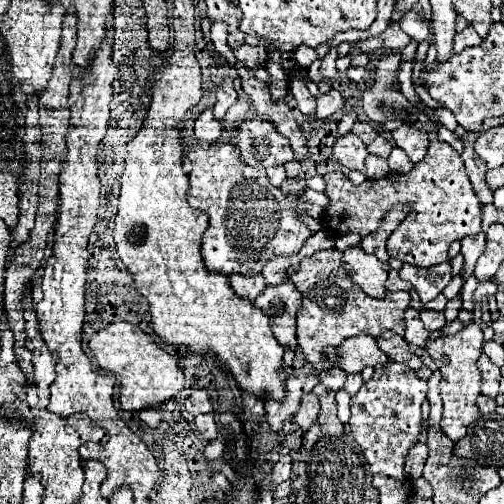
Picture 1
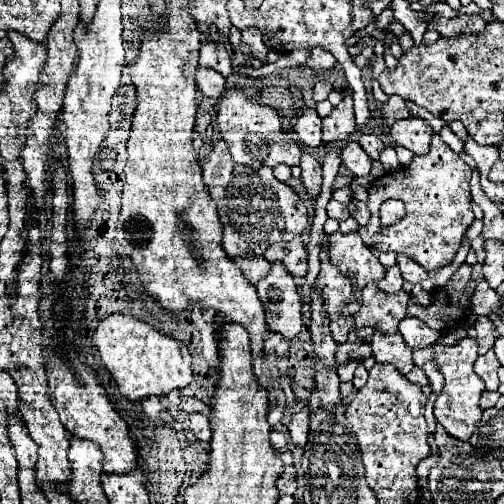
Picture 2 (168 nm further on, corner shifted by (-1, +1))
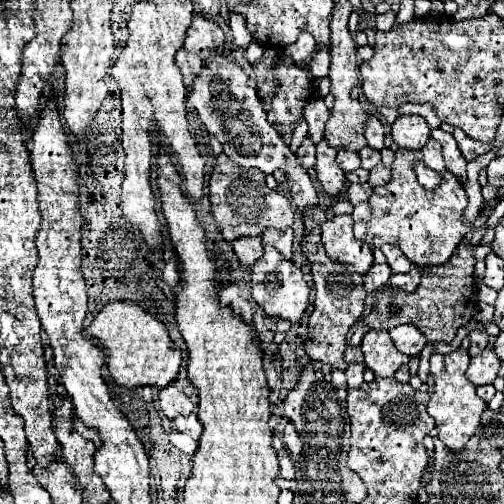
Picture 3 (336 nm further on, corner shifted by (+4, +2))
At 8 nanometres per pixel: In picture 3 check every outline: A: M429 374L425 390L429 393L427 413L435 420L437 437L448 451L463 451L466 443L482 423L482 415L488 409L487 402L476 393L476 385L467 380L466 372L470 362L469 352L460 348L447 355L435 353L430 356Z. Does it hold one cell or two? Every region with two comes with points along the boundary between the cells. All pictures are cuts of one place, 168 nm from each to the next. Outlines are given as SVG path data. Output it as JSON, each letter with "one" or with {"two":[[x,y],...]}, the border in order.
{"A":"one"}

